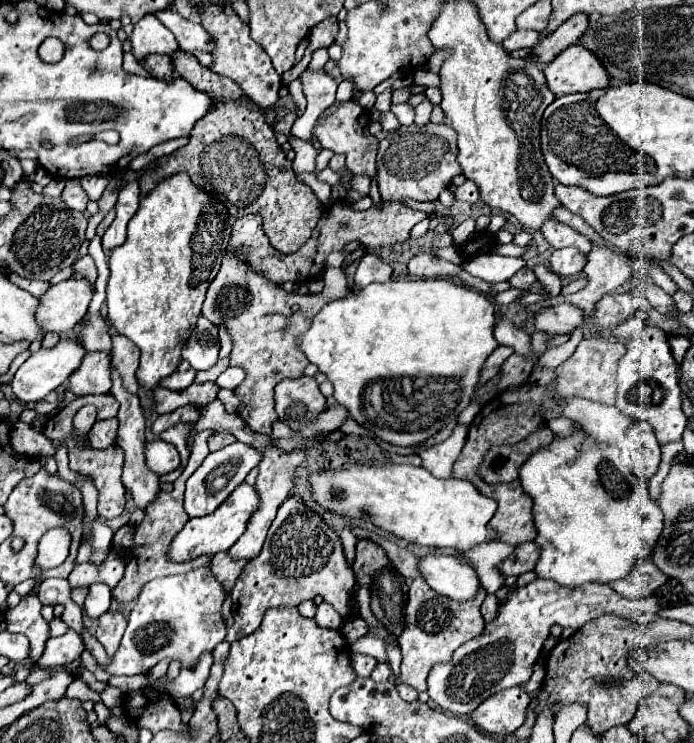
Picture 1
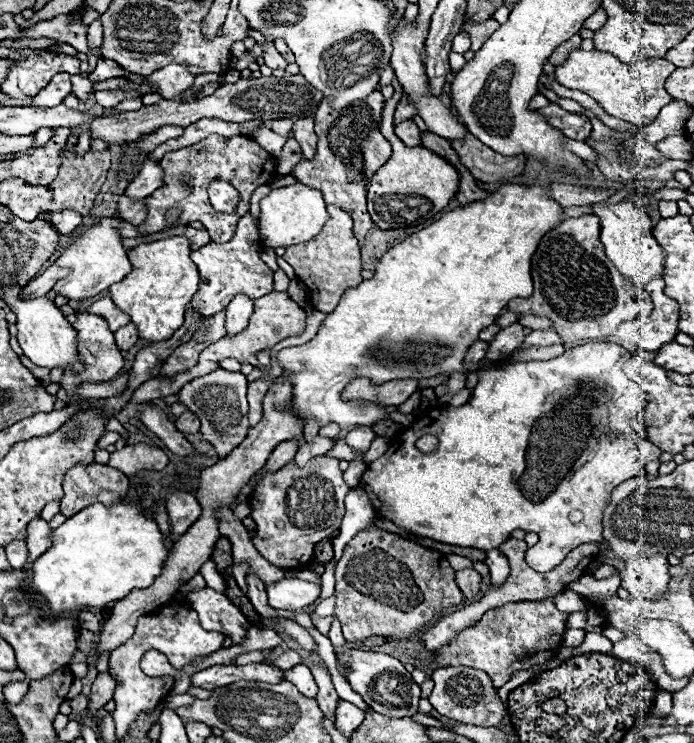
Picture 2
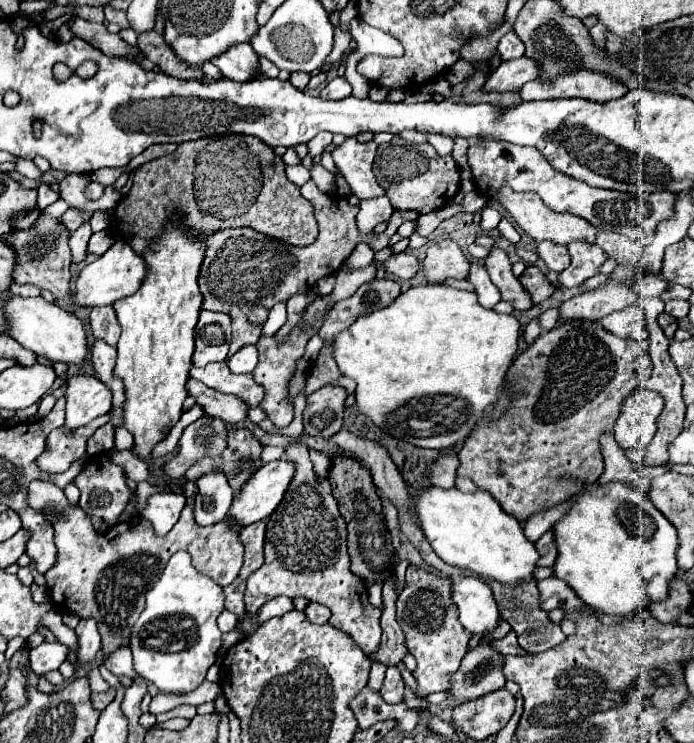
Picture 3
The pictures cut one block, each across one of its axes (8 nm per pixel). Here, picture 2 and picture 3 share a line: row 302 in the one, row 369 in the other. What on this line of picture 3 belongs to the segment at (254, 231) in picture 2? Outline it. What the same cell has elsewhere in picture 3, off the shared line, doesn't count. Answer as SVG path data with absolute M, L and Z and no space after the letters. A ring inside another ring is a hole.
M214 362L204 368L192 368L190 376L222 394L238 396L242 402L248 402L248 406L258 406L264 396L264 390L254 382L252 374L232 374L226 362Z

